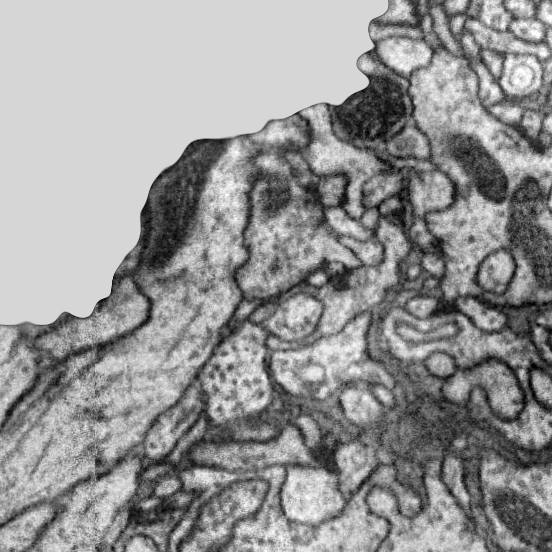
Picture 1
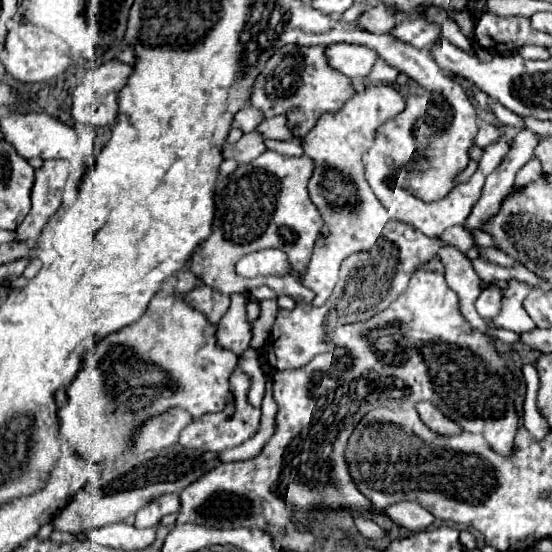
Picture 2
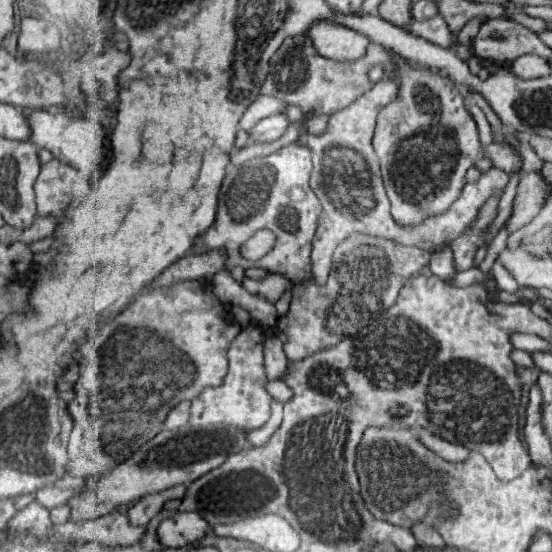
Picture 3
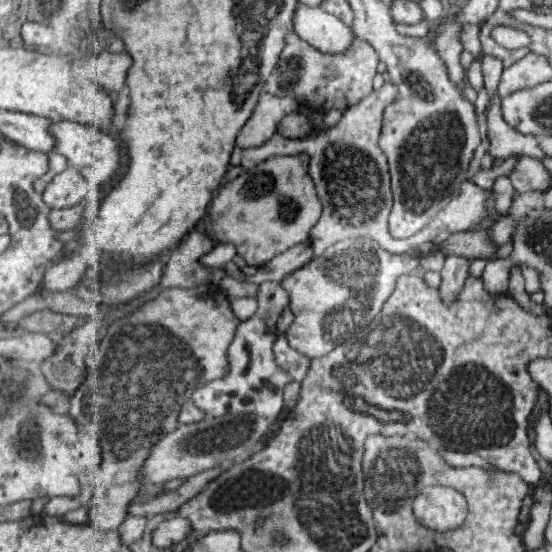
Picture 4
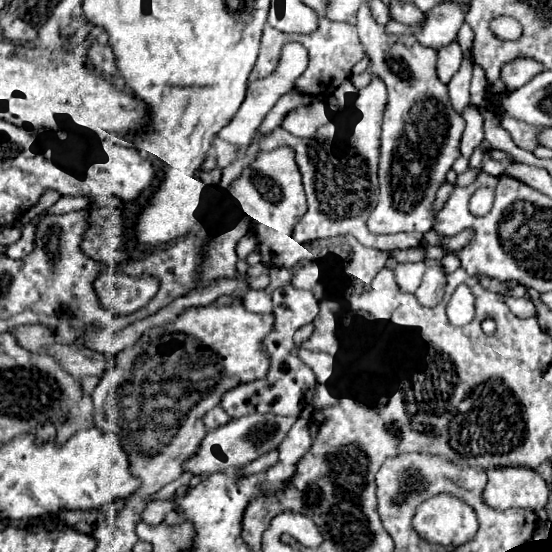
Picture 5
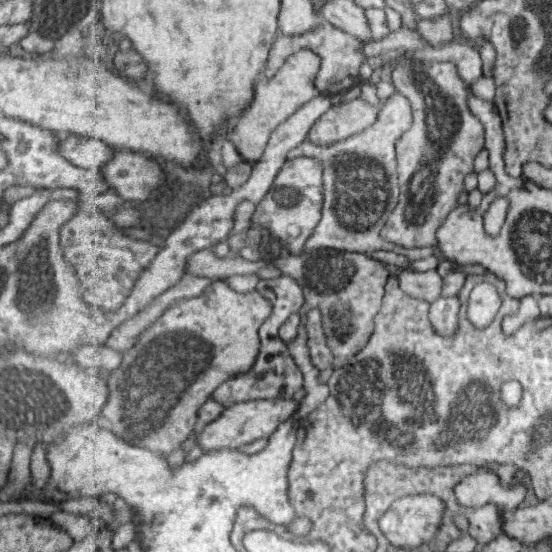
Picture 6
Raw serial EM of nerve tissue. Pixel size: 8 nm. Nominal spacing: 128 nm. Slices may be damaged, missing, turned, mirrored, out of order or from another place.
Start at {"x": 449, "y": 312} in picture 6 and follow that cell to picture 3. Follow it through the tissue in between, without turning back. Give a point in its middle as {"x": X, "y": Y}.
{"x": 472, "y": 240}

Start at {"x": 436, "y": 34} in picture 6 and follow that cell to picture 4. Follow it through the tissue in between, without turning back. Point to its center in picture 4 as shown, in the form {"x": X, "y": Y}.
{"x": 404, "y": 12}

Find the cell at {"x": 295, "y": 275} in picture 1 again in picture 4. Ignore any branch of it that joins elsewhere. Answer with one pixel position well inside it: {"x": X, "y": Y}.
{"x": 272, "y": 206}

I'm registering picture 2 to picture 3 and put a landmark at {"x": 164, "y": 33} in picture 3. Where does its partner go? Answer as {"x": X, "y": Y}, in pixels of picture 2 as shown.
{"x": 161, "y": 46}

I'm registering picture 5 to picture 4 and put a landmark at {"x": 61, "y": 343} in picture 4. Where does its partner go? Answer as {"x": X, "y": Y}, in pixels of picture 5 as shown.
{"x": 77, "y": 351}

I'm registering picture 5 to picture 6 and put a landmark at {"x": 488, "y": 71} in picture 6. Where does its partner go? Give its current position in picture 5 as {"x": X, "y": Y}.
{"x": 472, "y": 63}

